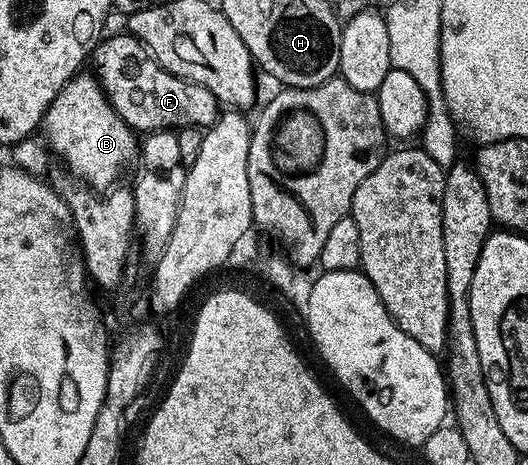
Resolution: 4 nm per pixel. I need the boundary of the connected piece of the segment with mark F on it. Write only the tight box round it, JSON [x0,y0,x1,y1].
[90,34,218,134]

